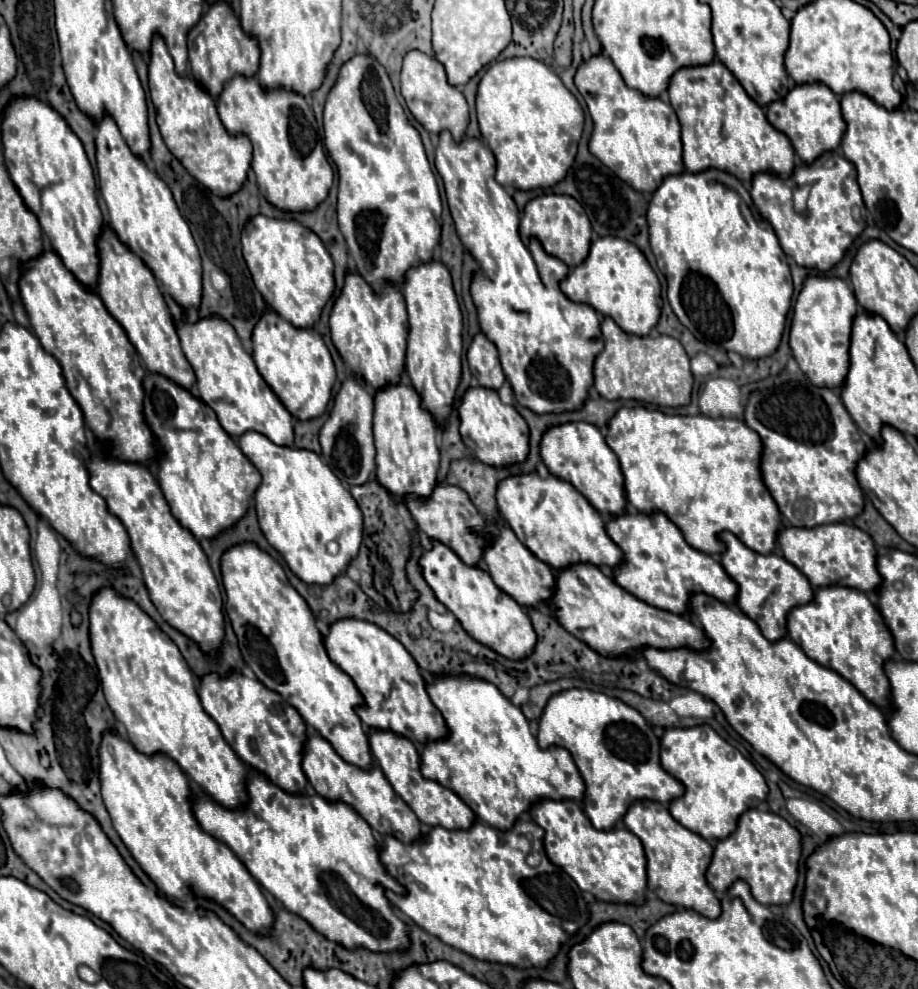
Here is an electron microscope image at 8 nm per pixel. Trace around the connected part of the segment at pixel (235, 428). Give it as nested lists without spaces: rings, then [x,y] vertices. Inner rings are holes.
[[[210,317],[200,319],[192,325],[180,325],[176,321],[176,327],[182,341],[182,351],[196,375],[198,395],[216,413],[222,429],[230,437],[240,437],[246,431],[256,431],[276,445],[292,447],[292,415],[286,411],[276,393],[266,385],[252,357],[242,349],[242,343],[238,335],[234,335],[230,323],[222,323],[222,319]]]

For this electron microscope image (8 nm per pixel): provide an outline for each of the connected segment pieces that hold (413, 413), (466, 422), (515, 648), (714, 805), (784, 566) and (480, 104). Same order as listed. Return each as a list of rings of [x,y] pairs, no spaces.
[[[408,383],[390,385],[374,397],[374,445],[376,445],[376,479],[390,493],[398,497],[416,495],[428,497],[436,487],[438,473],[438,445],[436,421],[420,407],[420,395]]]
[[[472,387],[466,391],[460,405],[460,433],[462,441],[474,451],[478,461],[490,467],[524,463],[530,451],[530,431],[526,421],[512,405],[504,405],[494,389]]]
[[[436,541],[434,547],[424,553],[420,565],[438,601],[442,601],[448,607],[448,611],[460,621],[460,625],[470,637],[474,637],[478,643],[490,647],[506,659],[518,661],[532,655],[536,647],[536,633],[528,613],[512,597],[504,595],[496,587],[488,571],[466,565],[454,551]]]
[[[710,725],[692,729],[666,729],[662,737],[662,767],[684,783],[686,793],[672,801],[670,813],[686,829],[708,841],[726,839],[736,831],[744,811],[766,801],[768,785],[762,773],[732,745],[728,745]]]
[[[722,533],[722,539],[726,543],[726,551],[722,553],[722,565],[726,573],[738,583],[738,597],[736,605],[740,607],[742,613],[750,615],[762,627],[762,635],[770,641],[778,641],[788,637],[788,627],[786,627],[786,617],[788,613],[798,607],[810,603],[814,597],[814,589],[806,575],[798,571],[792,563],[788,563],[782,555],[760,555],[746,547],[736,535],[732,533]]]
[[[514,57],[492,63],[478,85],[476,114],[481,135],[496,157],[500,185],[528,191],[552,187],[566,177],[578,151],[584,111],[542,61]]]

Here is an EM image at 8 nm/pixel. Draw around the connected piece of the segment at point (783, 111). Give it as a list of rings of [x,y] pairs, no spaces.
[[[806,83],[794,87],[784,99],[768,105],[766,117],[774,129],[782,131],[790,139],[794,151],[806,165],[814,163],[814,159],[818,159],[822,153],[834,151],[846,131],[846,123],[840,115],[838,97],[822,83]]]

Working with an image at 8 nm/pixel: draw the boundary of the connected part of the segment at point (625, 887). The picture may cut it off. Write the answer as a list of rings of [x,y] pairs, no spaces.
[[[540,801],[530,809],[530,817],[544,829],[544,847],[548,859],[562,867],[582,891],[608,903],[642,905],[646,901],[646,855],[642,841],[626,827],[598,831],[576,801]]]

